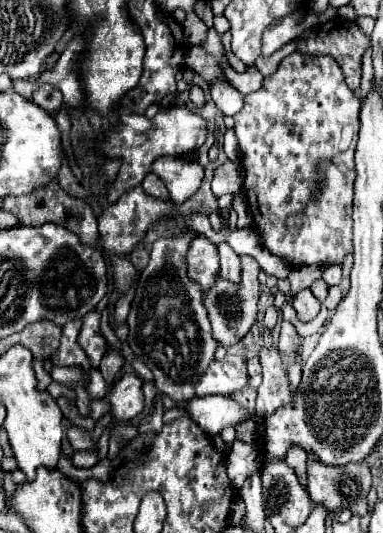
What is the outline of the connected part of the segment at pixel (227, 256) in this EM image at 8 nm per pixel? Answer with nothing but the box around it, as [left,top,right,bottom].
[219,243,241,283]

